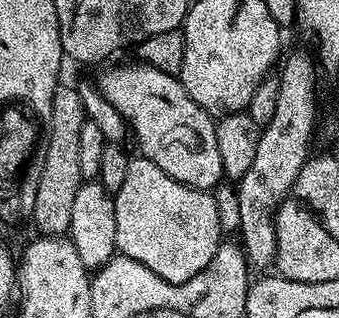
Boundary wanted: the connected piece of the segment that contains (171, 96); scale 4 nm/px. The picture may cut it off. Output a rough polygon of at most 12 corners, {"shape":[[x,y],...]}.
{"shape":[[141,60],[97,89],[145,157],[198,190],[223,181],[215,119]]}

